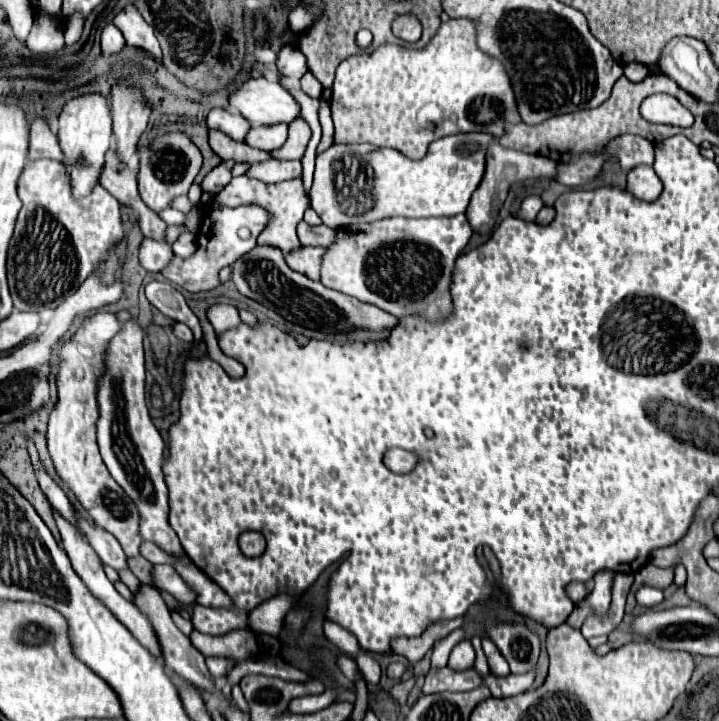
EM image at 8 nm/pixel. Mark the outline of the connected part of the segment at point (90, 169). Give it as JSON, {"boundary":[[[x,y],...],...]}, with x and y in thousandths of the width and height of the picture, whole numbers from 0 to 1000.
{"boundary":[[[121,129],[90,143],[82,160],[82,201],[93,218],[93,243],[99,245],[102,270],[118,273],[129,257],[138,254],[138,243],[146,226],[146,209],[154,204],[154,148],[138,129]]]}

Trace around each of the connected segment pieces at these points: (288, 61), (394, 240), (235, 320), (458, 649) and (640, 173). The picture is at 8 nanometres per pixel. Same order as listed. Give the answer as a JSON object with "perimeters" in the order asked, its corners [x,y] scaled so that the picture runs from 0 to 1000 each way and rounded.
{"perimeters":[[[[396,62],[391,65],[391,71],[385,76],[385,96],[388,96],[388,101],[394,101],[399,107],[419,110],[427,101],[424,76],[416,68],[410,68],[405,62]]],[[[641,295],[636,301],[602,301],[602,304],[561,304],[561,301],[538,301],[530,307],[519,307],[519,309],[494,309],[494,312],[483,312],[469,318],[469,334],[463,340],[455,343],[452,356],[446,359],[446,393],[452,393],[458,401],[474,404],[480,409],[488,409],[505,420],[516,420],[549,440],[561,440],[561,437],[588,437],[597,440],[597,445],[611,445],[613,440],[622,440],[627,434],[627,409],[624,409],[624,393],[627,393],[627,379],[630,379],[630,368],[633,359],[638,356],[638,351],[647,345],[647,340],[652,337],[655,329],[655,312],[650,307],[650,301]]],[[[299,420],[288,429],[288,442],[293,445],[293,451],[299,454],[299,462],[310,462],[313,456],[324,456],[335,448],[332,434],[324,423],[313,423],[313,420]]],[[[638,889],[630,897],[622,922],[624,922],[624,928],[641,931],[641,928],[655,928],[658,925],[658,917],[661,917],[661,903],[658,903],[655,892],[652,889]]],[[[889,229],[886,234],[878,234],[872,240],[872,262],[886,276],[911,279],[922,265],[922,254],[905,229]]]]}

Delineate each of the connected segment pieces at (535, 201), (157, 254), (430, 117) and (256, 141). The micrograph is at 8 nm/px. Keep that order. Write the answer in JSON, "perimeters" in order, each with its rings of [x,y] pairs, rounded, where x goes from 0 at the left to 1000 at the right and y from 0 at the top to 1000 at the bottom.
{"perimeters":[[[[733,273],[733,276],[725,282],[719,301],[722,301],[722,304],[730,304],[730,307],[744,307],[744,301],[747,301],[747,295],[750,295],[752,287],[755,287],[752,273]]],[[[199,331],[193,340],[193,365],[199,373],[218,379],[224,376],[241,356],[238,343],[229,334],[216,334],[216,331]]],[[[624,26],[613,32],[599,57],[586,68],[535,60],[519,74],[502,74],[480,82],[469,93],[460,126],[466,198],[516,198],[522,204],[544,204],[569,221],[591,218],[597,198],[622,187],[669,182],[697,190],[702,184],[702,168],[713,173],[725,171],[708,104],[697,85],[669,74],[661,54],[661,32],[652,26]]],[[[374,173],[374,176],[349,176],[341,198],[349,204],[366,207],[366,209],[380,209],[388,207],[399,193],[399,173]]]]}

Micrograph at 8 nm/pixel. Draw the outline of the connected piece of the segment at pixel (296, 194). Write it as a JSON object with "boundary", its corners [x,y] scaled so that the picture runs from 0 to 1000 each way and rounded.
{"boundary":[[[344,243],[324,245],[321,254],[299,273],[299,279],[305,284],[318,284],[318,287],[330,287],[330,284],[360,284],[366,290],[371,290],[371,295],[374,295],[374,312],[363,320],[363,326],[357,331],[357,340],[388,343],[394,348],[394,354],[416,343],[416,331],[413,331],[413,323],[410,323],[410,315],[421,304],[424,290],[430,287],[430,270],[427,270],[427,265],[421,259],[419,245],[380,255],[369,255],[357,251],[357,248],[349,248]]]}

